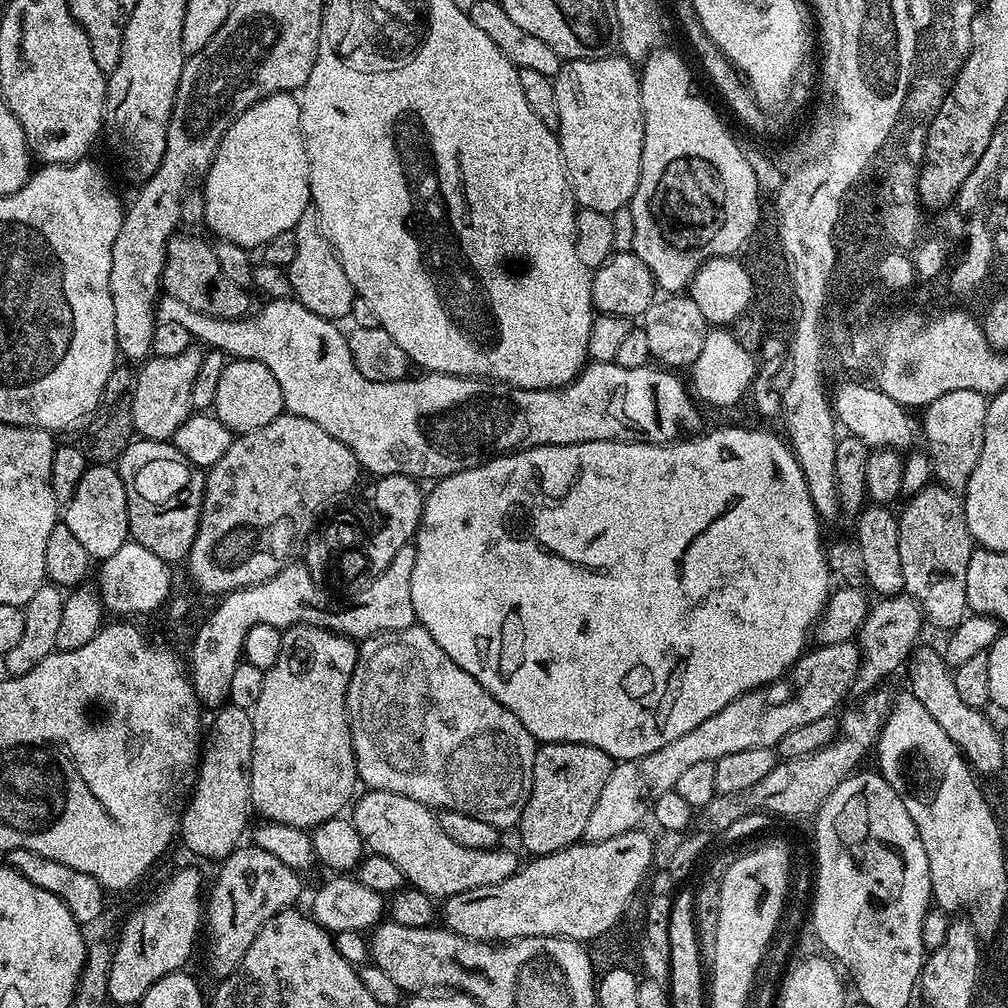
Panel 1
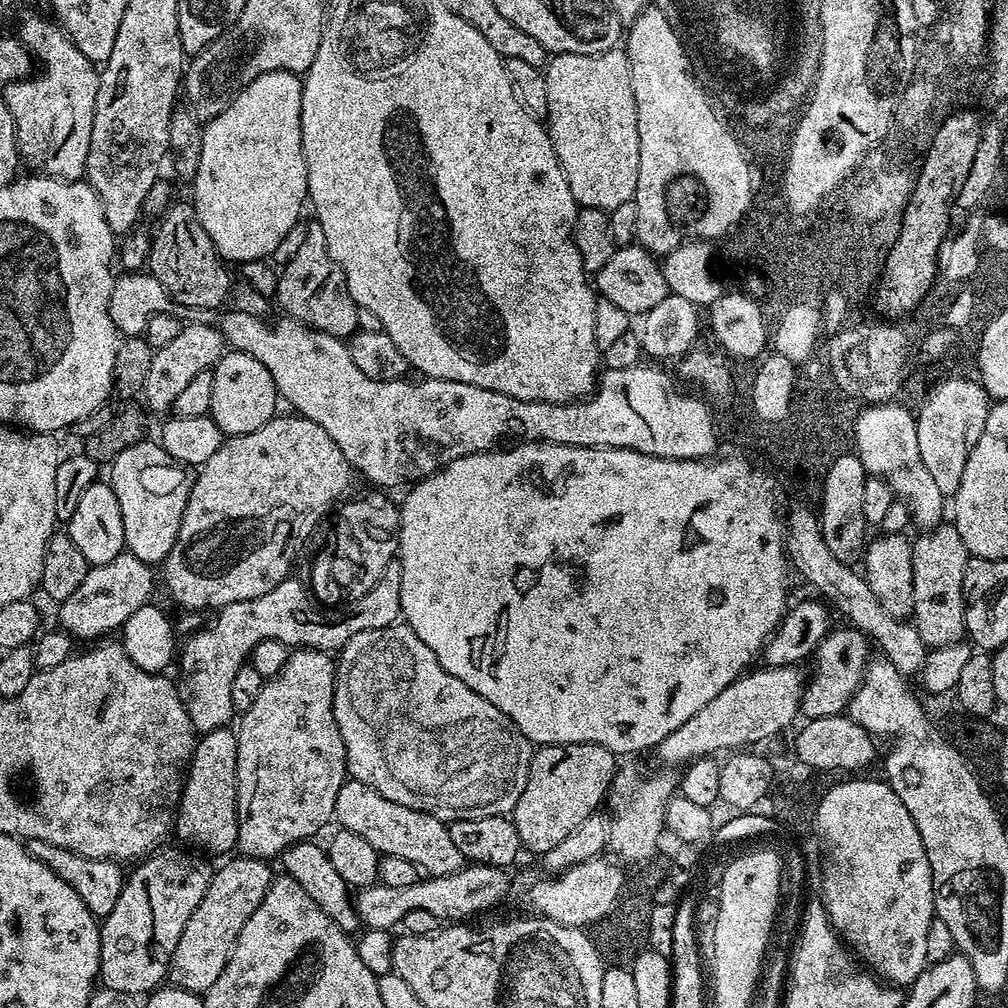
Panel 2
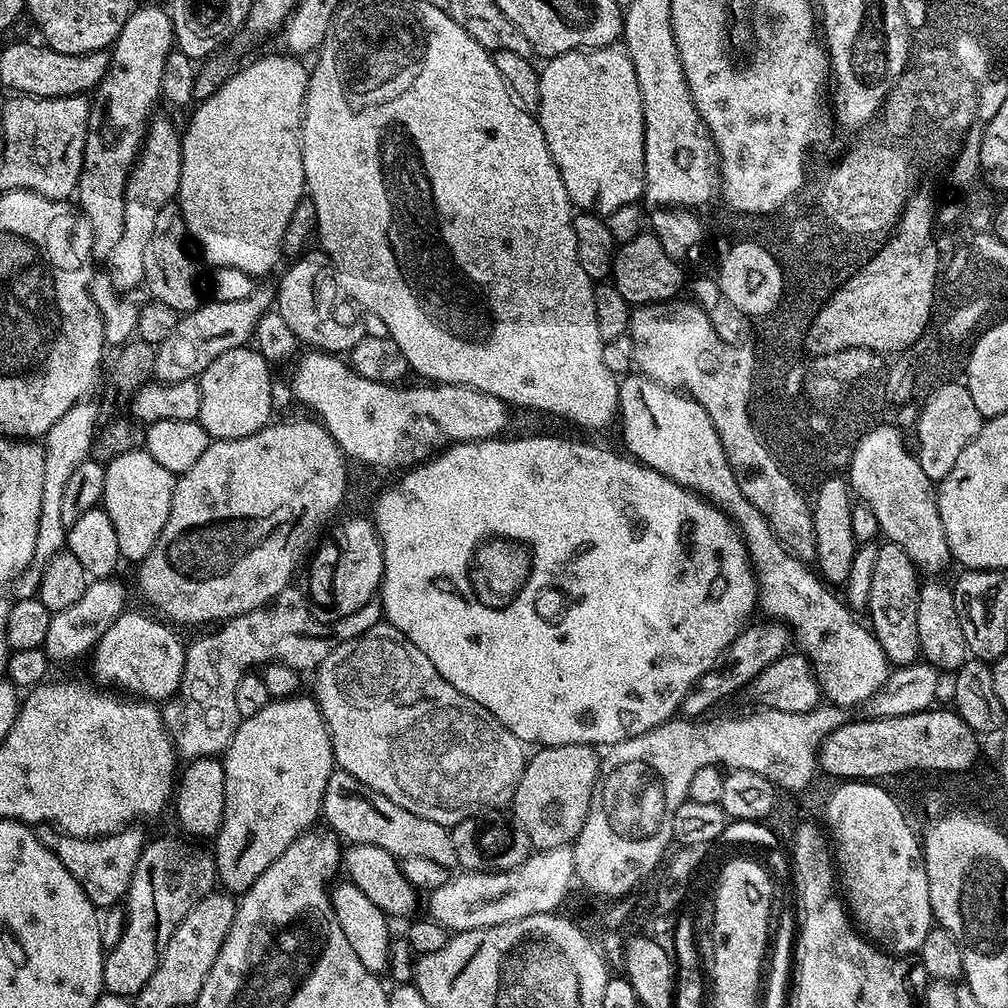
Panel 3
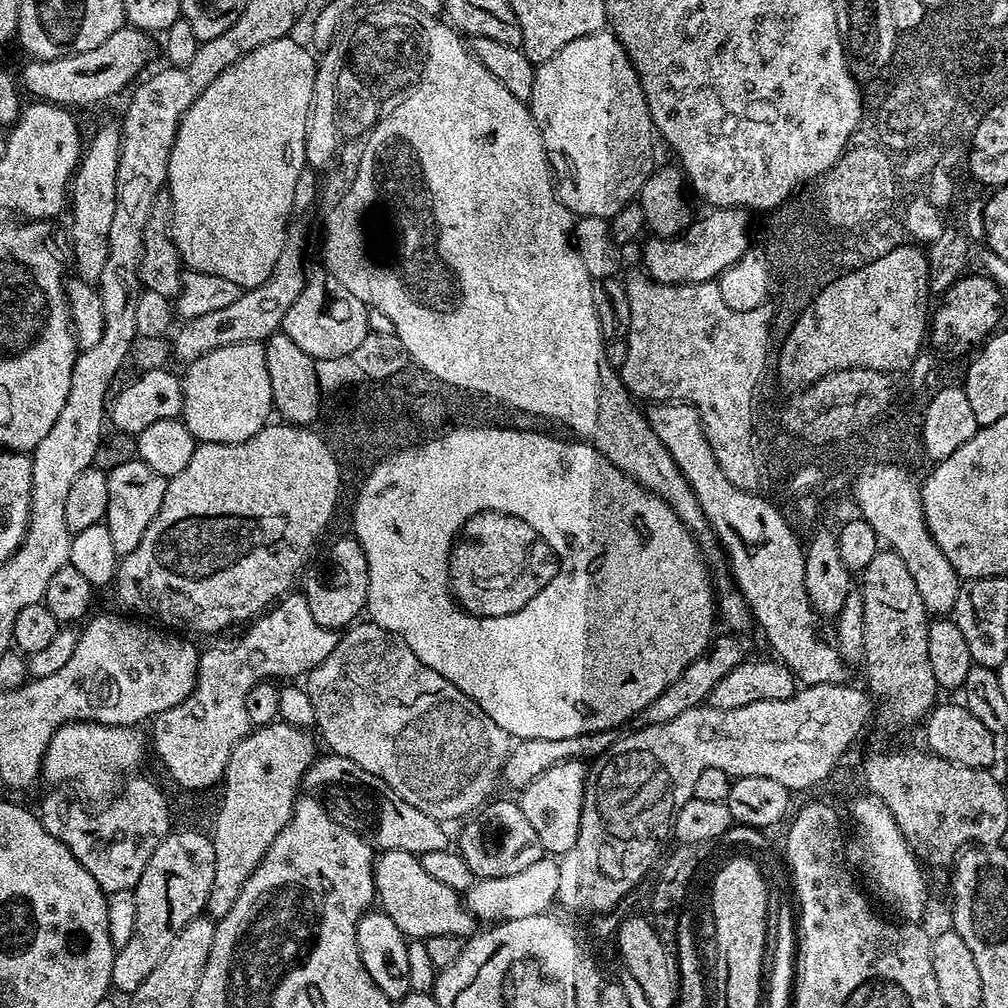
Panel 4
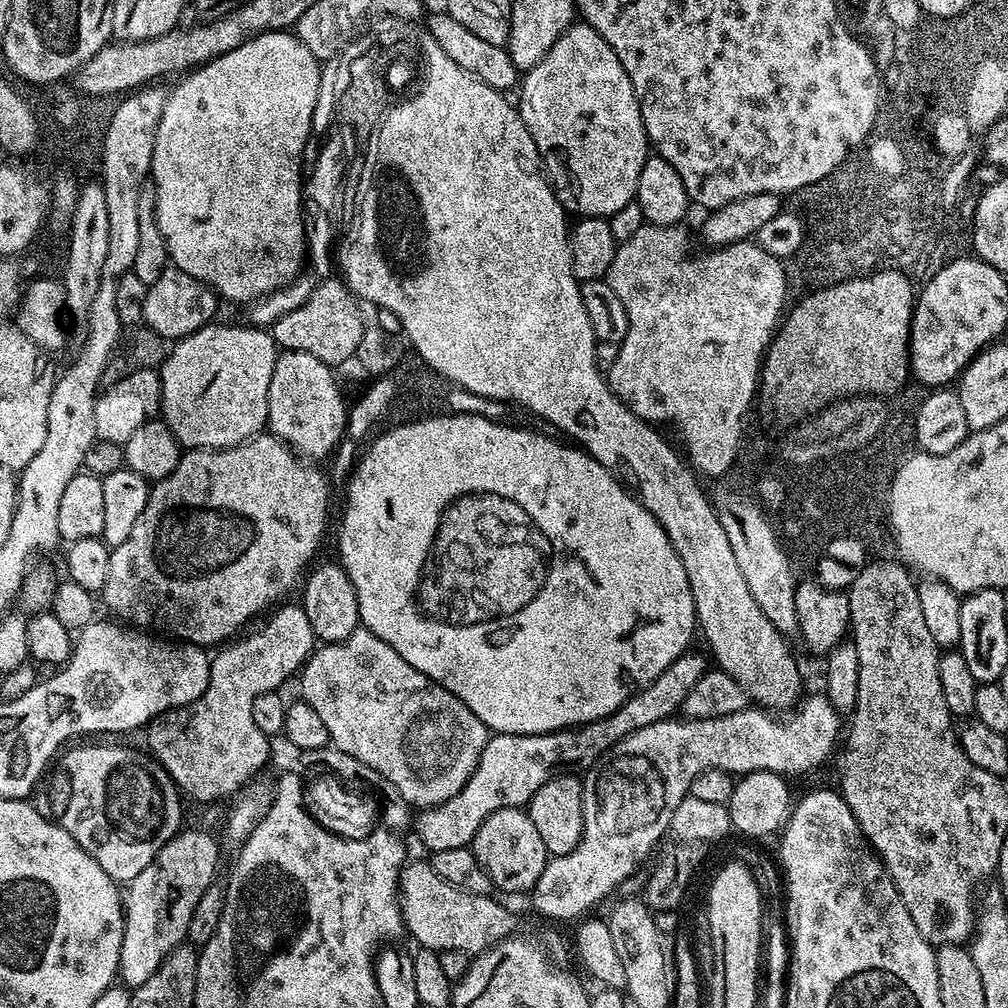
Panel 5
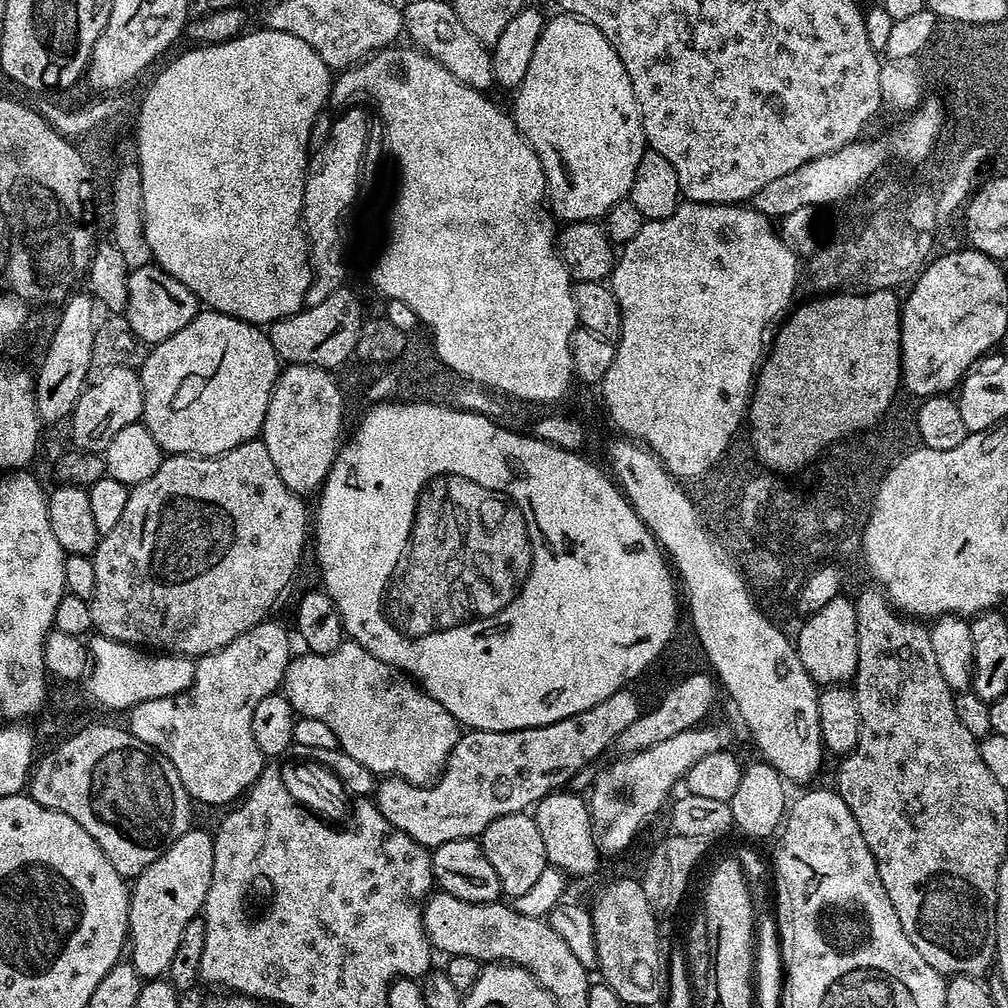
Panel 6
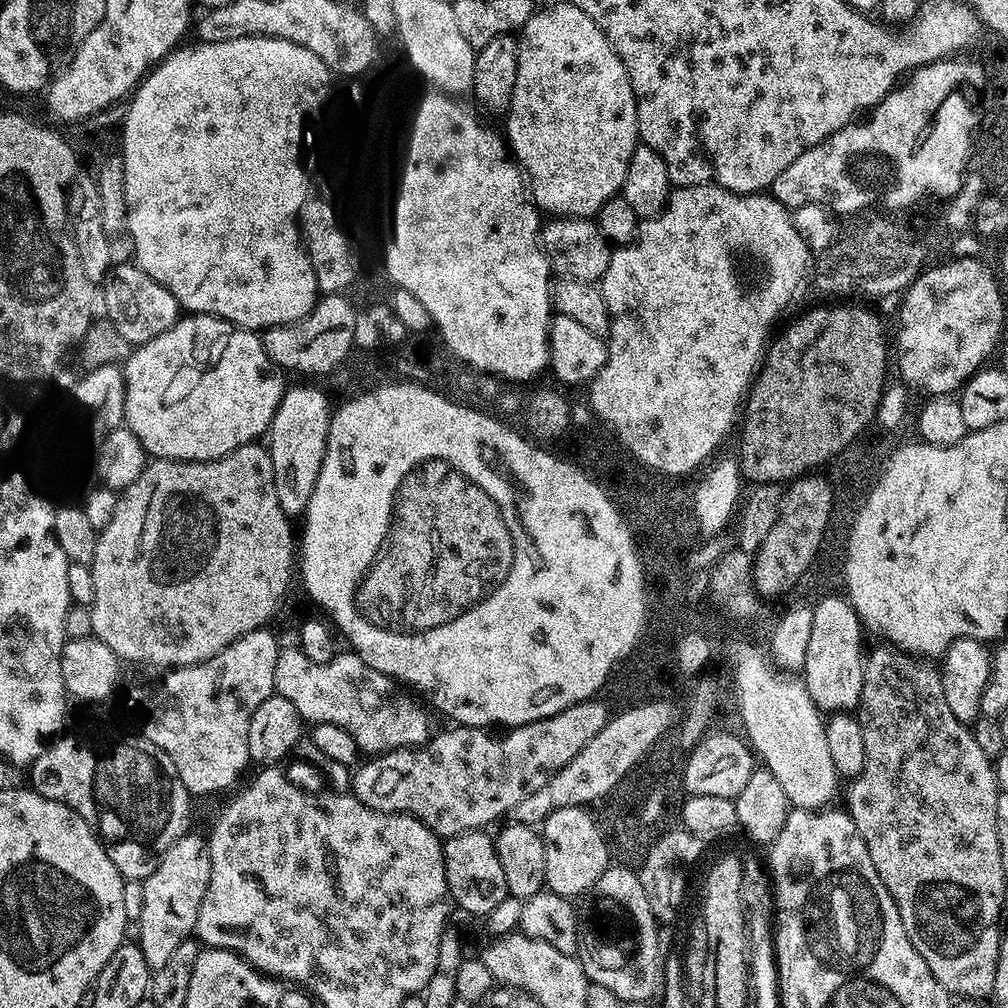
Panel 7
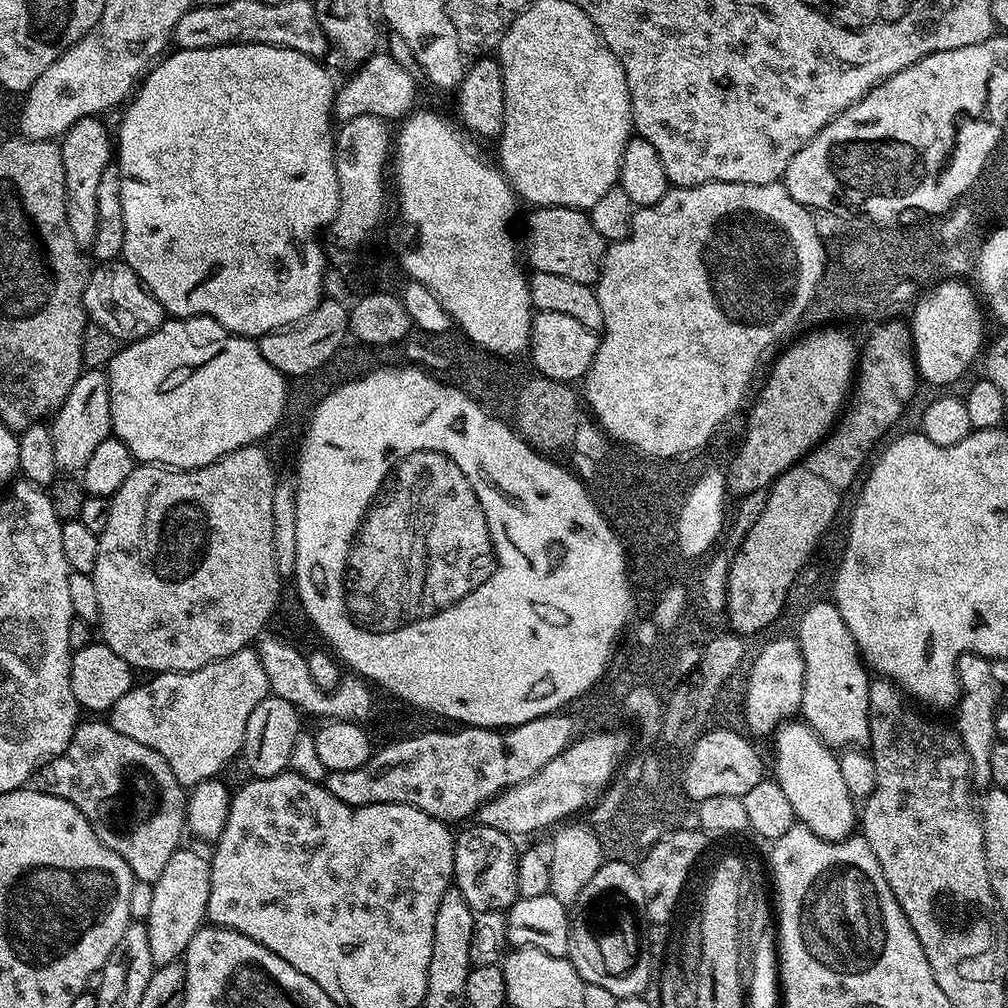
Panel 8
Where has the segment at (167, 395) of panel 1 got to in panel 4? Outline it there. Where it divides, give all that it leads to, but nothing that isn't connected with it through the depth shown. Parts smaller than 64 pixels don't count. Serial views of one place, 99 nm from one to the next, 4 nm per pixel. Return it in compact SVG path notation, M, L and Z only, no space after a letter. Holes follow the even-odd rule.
M296 218L289 221L282 252L279 254L275 270L270 279L259 284L256 288L247 289L241 293L237 302L226 306L225 309L214 310L213 313L202 314L202 318L185 320L179 325L174 344L174 356L183 362L196 360L215 348L230 346L231 344L246 344L249 342L264 342L275 332L281 331L287 310L294 304L305 286L307 276L304 268L304 254L308 244L308 226Z

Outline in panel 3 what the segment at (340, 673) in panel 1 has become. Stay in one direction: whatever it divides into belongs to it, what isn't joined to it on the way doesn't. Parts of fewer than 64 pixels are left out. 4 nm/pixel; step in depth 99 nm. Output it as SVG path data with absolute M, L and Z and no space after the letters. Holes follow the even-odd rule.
M300 694L295 698L287 700L269 699L268 704L262 706L262 710L258 710L258 714L243 717L239 726L236 727L234 738L228 743L228 749L222 754L222 763L225 772L225 810L222 814L220 829L214 837L214 843L216 843L214 855L216 858L216 878L219 887L229 894L242 894L245 892L260 877L262 870L266 870L266 866L270 866L270 862L277 860L282 854L282 850L286 850L286 846L290 846L290 842L294 842L301 834L309 831L315 825L312 824L315 820L319 821L321 819L326 782L334 771L332 739L315 699L311 695L304 695Z

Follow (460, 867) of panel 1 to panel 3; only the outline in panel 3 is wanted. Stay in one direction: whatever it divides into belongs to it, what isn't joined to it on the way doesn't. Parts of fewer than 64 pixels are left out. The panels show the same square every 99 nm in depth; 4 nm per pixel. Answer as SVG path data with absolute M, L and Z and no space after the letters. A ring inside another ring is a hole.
M334 770L326 782L324 802L322 805L322 820L331 831L335 832L341 841L348 844L373 844L382 846L391 856L403 858L431 858L446 869L456 864L454 842L449 829L438 822L430 822L426 818L418 818L418 814L400 812L400 820L387 820L380 816L376 808L368 808L368 799L373 799L373 792L358 778L349 772Z

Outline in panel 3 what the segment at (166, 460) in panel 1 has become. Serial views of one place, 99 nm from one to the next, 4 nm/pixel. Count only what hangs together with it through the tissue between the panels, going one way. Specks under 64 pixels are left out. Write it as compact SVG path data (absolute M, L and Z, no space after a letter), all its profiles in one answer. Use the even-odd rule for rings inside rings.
M143 450L107 461L104 473L106 486L102 506L106 514L110 514L110 522L114 522L120 555L125 561L142 561L158 542L166 518L170 518L170 502L174 498L177 477Z

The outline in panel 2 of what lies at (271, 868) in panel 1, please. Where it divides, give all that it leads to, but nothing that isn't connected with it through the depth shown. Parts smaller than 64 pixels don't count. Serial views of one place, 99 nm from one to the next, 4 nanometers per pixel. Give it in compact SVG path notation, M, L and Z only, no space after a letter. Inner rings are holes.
M237 855L236 860L217 867L212 873L212 881L198 902L198 910L190 914L190 922L182 929L182 938L172 955L172 964L168 968L167 983L173 988L187 992L203 994L218 982L218 974L226 966L242 926L258 910L258 902L266 898L266 890L272 884L274 872L271 872L269 861L257 860L254 856Z

